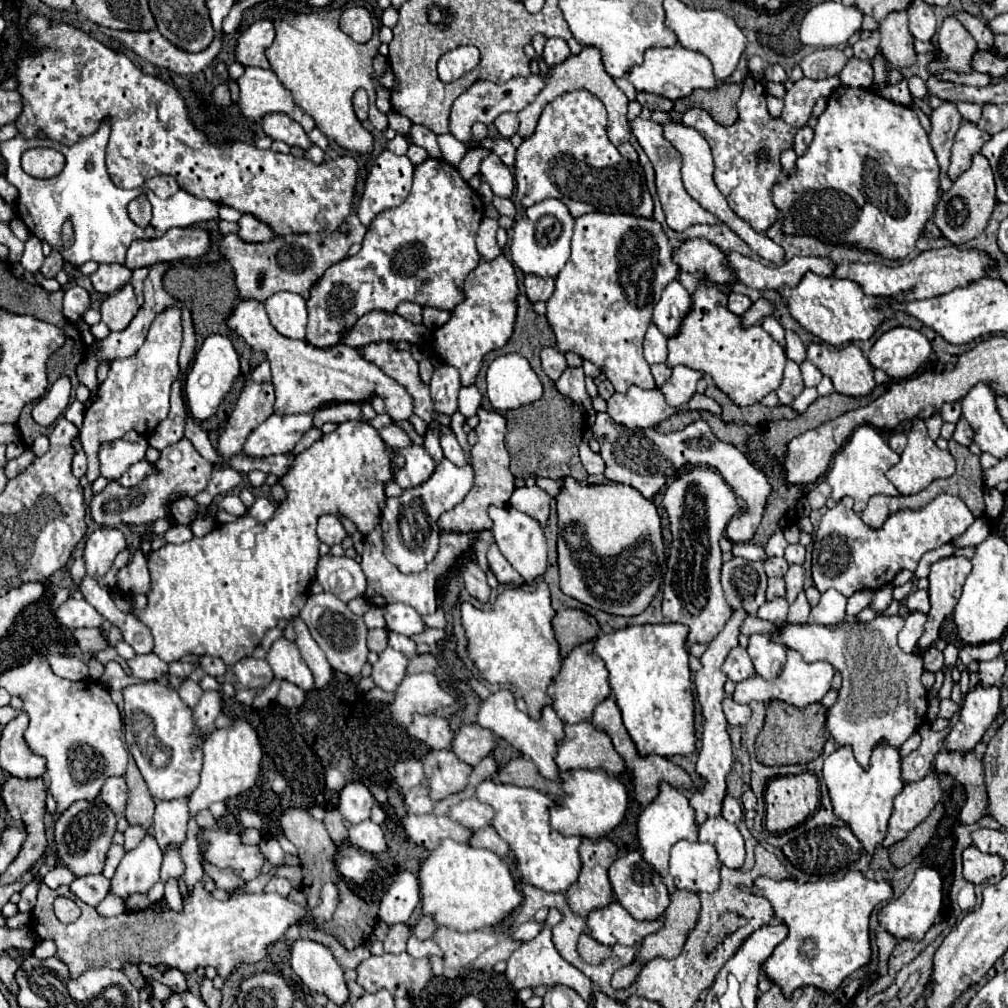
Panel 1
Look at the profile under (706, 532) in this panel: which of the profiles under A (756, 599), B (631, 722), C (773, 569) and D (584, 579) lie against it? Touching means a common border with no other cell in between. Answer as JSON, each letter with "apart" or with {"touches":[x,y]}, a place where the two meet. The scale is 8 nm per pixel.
{"A":{"touches":[723,589]},"B":{"touches":[682,624]},"C":"apart","D":{"touches":[661,580]}}

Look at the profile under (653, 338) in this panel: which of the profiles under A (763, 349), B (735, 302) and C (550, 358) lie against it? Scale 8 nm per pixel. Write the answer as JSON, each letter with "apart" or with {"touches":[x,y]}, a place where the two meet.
{"A":{"touches":[667,350]},"B":"apart","C":"apart"}

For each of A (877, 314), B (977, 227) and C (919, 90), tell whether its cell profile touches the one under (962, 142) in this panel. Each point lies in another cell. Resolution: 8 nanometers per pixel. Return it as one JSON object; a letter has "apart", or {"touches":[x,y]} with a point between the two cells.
{"A":"apart","B":{"touches":[968,167]},"C":"apart"}

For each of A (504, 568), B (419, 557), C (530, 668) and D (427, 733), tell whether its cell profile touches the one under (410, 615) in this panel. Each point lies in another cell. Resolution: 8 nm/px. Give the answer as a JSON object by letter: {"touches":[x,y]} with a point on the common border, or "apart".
{"A":"apart","B":"apart","C":"apart","D":"apart"}

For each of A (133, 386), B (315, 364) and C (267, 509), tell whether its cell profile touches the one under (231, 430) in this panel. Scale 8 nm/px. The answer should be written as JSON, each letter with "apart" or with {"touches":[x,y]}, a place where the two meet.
{"A":"apart","B":{"touches":[274,395]},"C":"apart"}

